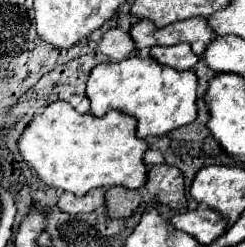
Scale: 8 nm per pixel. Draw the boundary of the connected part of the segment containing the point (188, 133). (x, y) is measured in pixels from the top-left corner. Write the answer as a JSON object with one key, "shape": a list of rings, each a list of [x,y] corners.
{"shape":[[[203,99],[197,101],[197,119],[191,125],[185,125],[181,129],[175,129],[169,133],[171,139],[175,141],[203,141],[205,137],[209,137],[209,129],[207,129],[207,121],[209,121],[209,111]]]}

